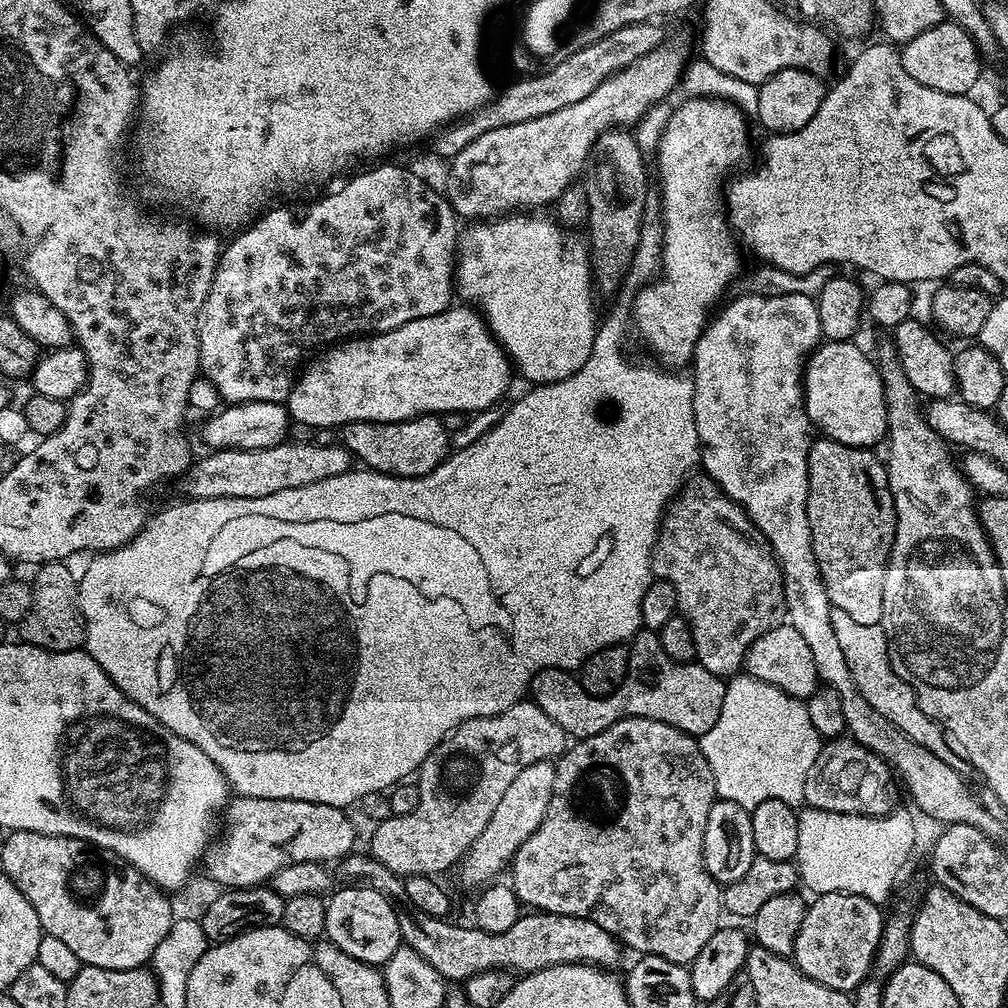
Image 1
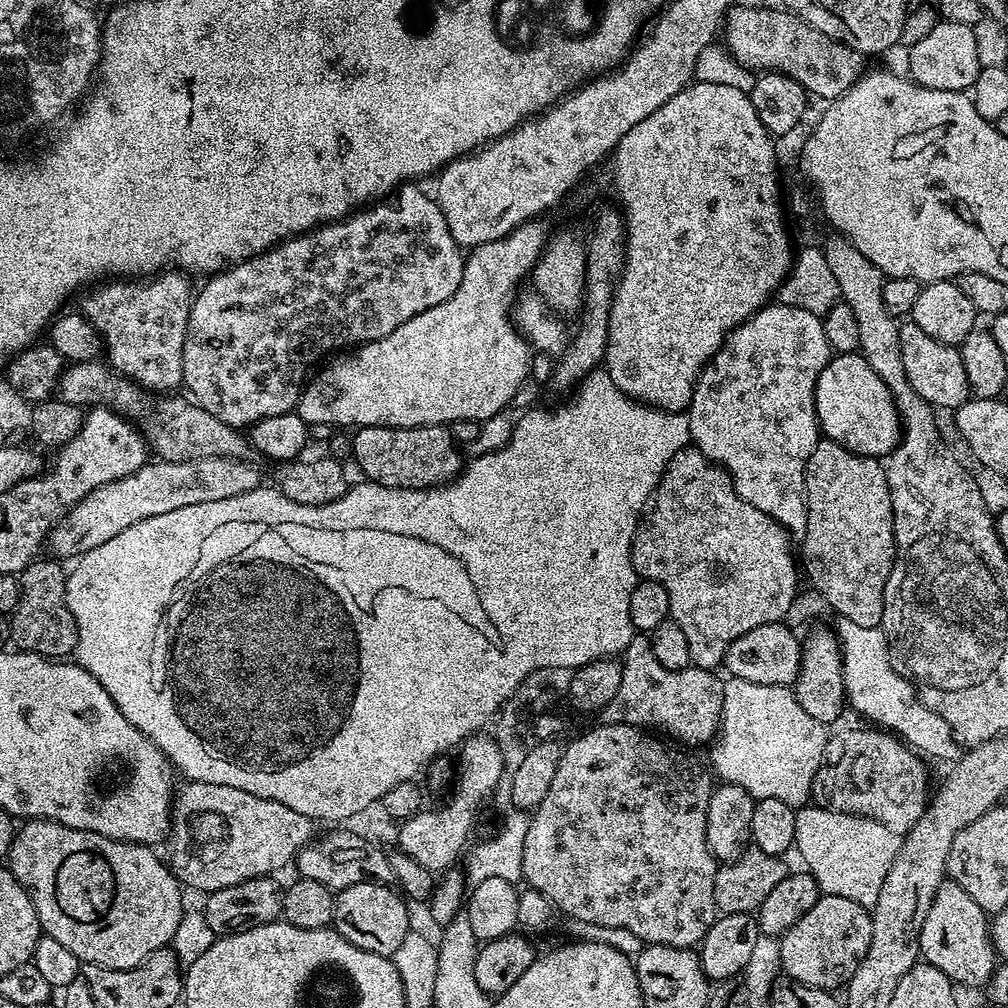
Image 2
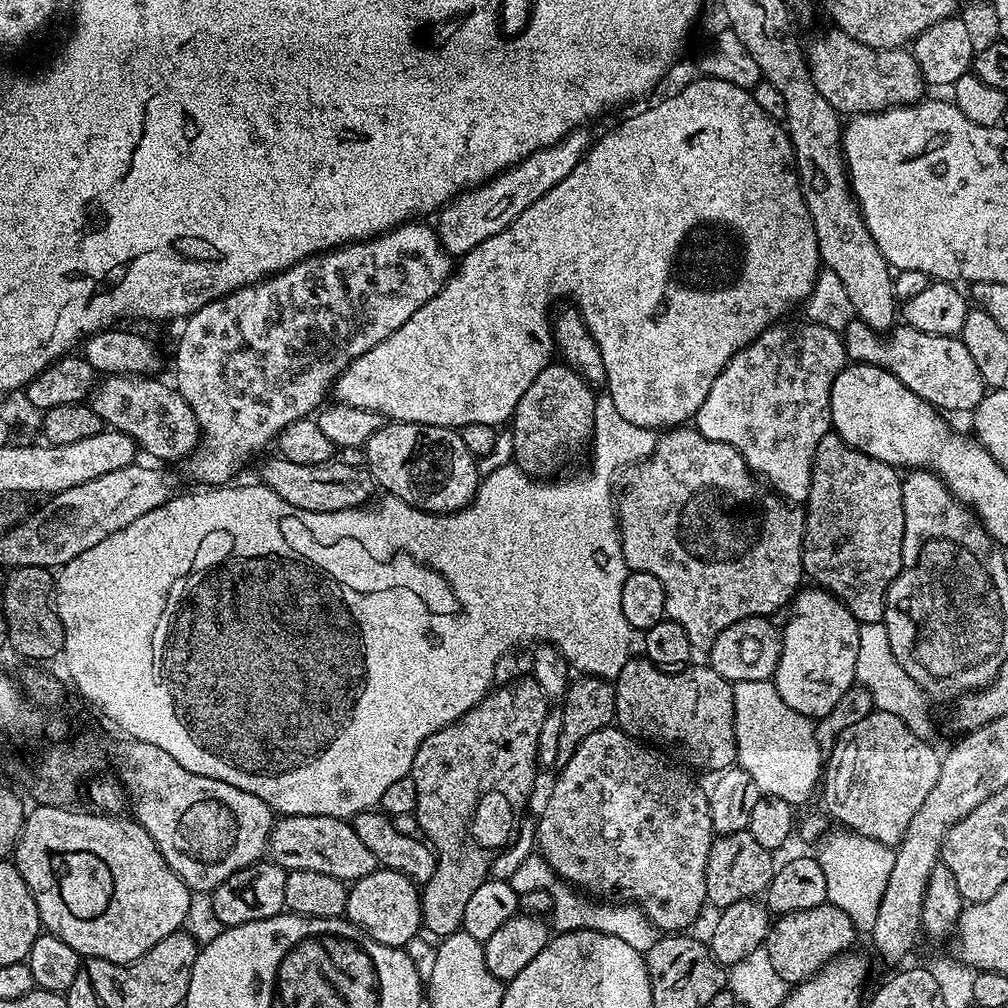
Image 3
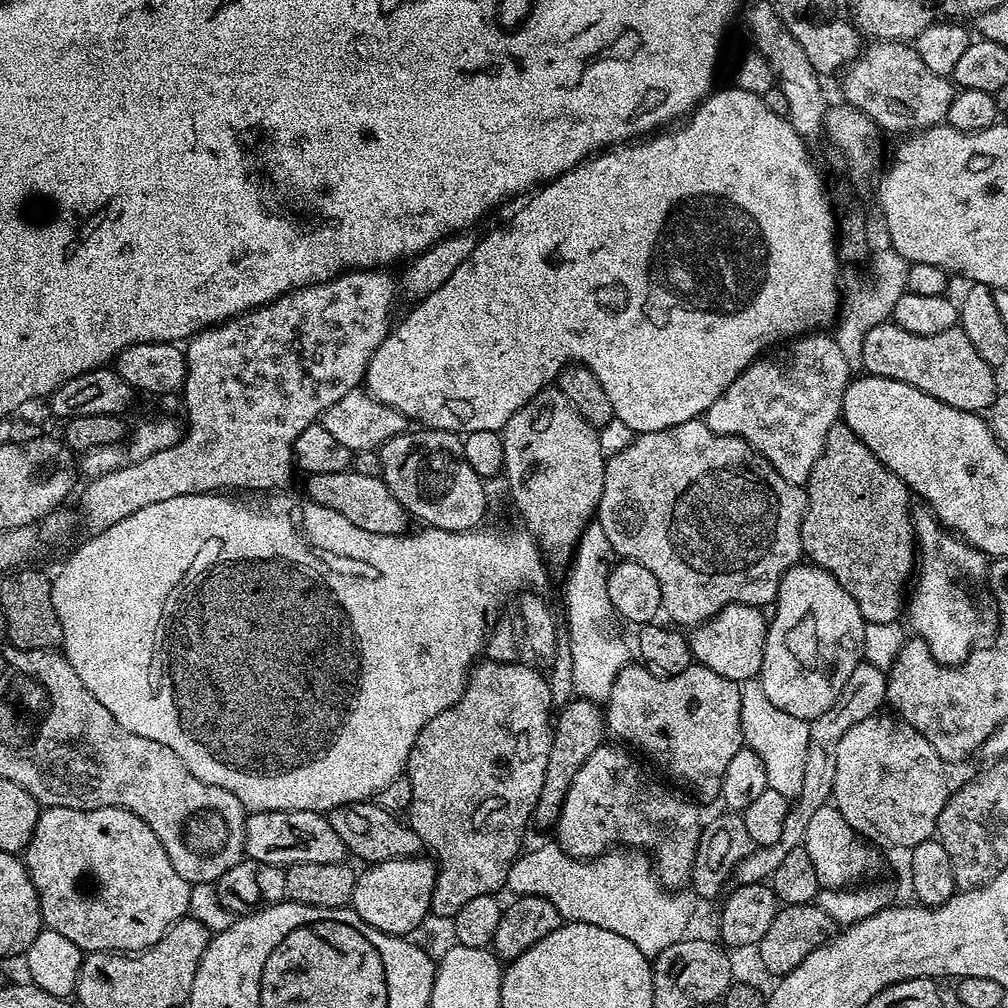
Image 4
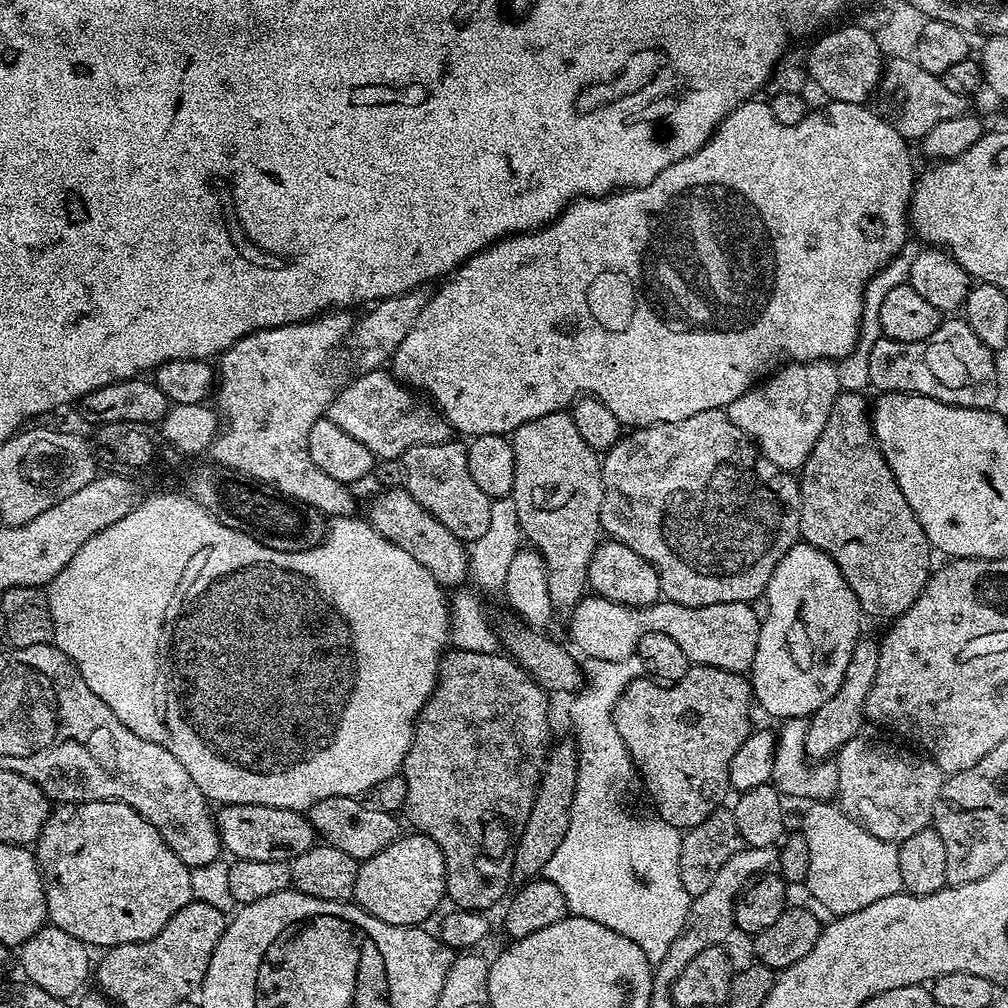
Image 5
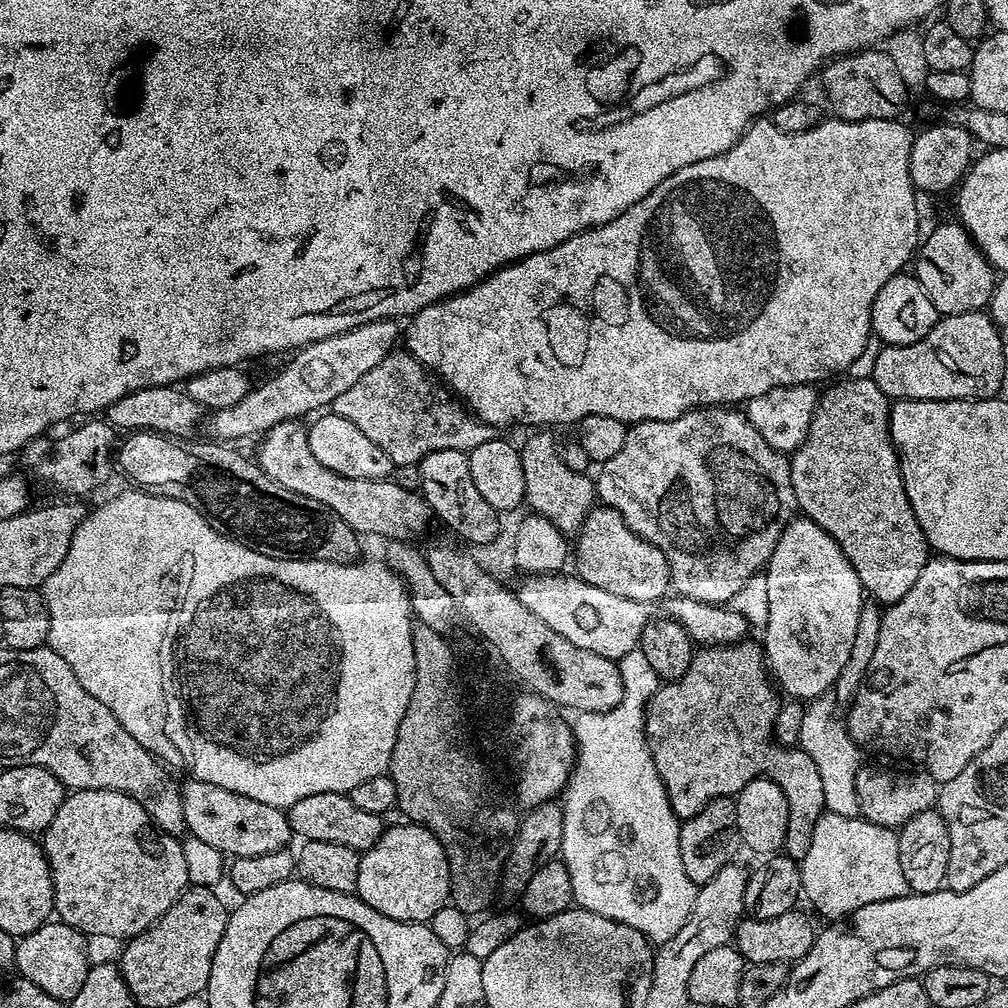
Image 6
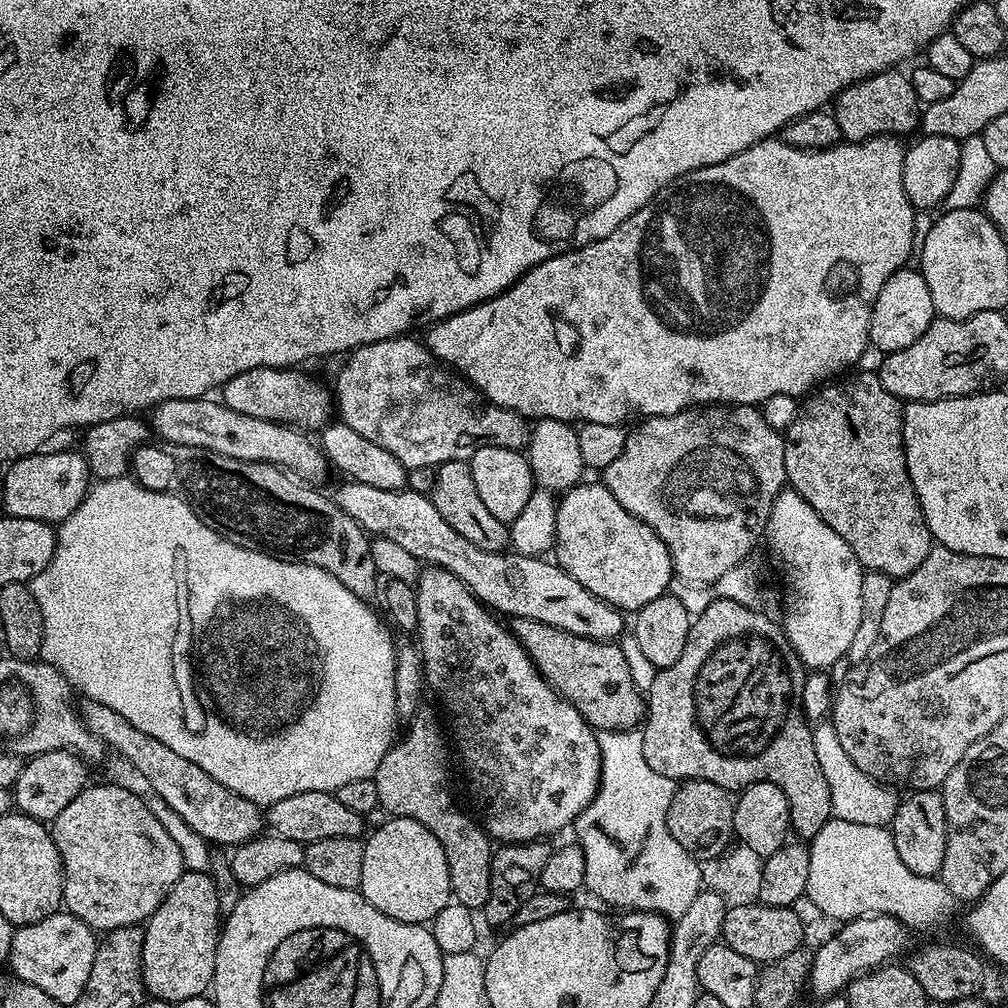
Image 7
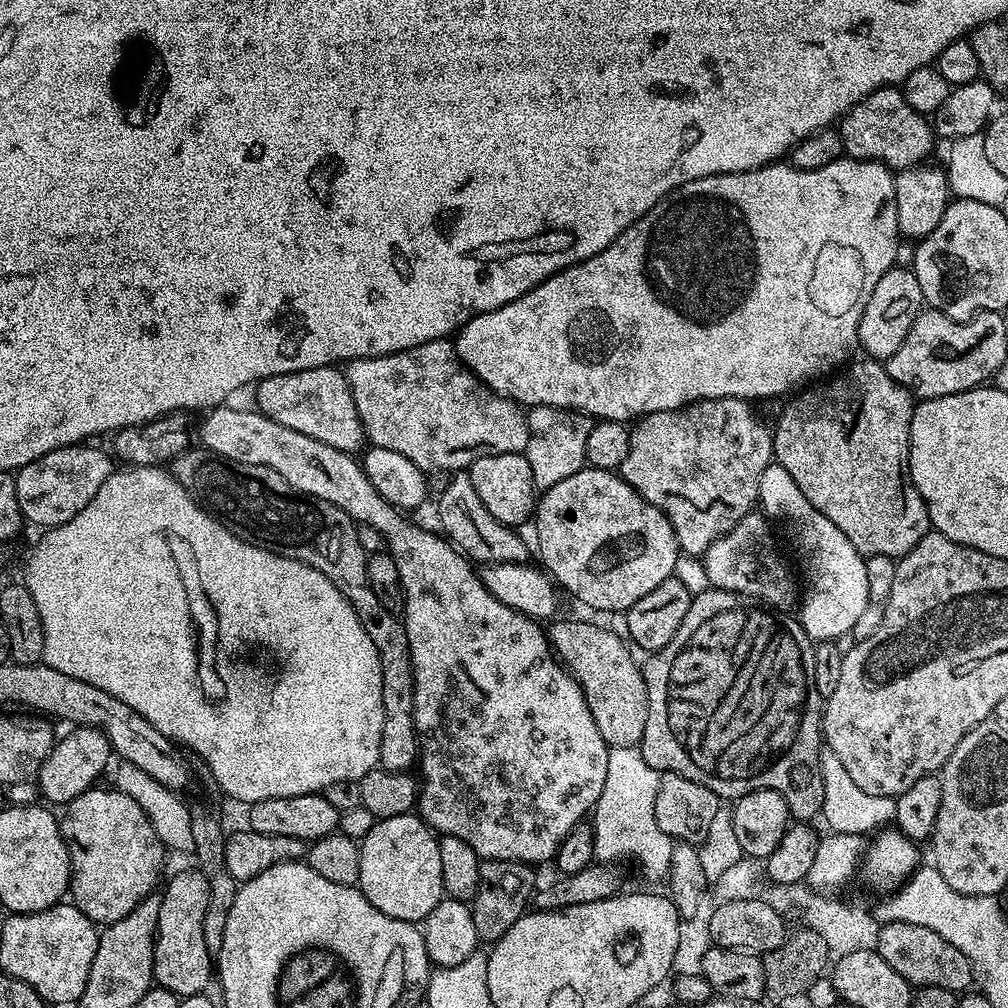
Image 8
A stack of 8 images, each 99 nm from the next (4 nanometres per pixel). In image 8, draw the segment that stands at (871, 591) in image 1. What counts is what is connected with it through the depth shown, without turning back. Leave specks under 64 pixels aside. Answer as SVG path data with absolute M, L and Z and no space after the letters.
M863 359L857 364L849 363L839 374L815 386L805 387L787 401L789 404L785 406L776 428L774 424L772 455L775 463L784 467L790 478L798 482L798 490L806 494L806 502L810 502L814 510L826 514L826 518L830 518L830 522L834 522L834 526L838 526L838 530L842 530L842 534L854 542L854 550L866 558L899 558L914 550L918 541L930 531L928 503L922 494L918 494L908 473L914 397L902 385L894 382L894 378L890 378L881 361Z

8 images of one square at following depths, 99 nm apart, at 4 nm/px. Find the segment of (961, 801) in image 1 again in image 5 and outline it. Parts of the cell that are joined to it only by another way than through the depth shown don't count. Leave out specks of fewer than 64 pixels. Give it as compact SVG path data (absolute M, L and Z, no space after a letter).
M807 360L801 364L795 362L783 365L767 378L748 389L726 411L730 422L738 426L747 436L756 441L759 449L774 466L783 472L795 473L803 468L806 458L810 458L810 450L814 450L814 442L818 442L818 434L826 427L826 418L830 418L830 406L840 397L842 389L839 384L839 370L831 360Z

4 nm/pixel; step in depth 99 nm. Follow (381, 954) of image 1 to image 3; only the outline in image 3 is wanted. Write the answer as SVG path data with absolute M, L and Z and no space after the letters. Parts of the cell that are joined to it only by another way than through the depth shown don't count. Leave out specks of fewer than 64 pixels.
M380 866L349 887L344 916L378 942L404 948L422 932L420 893L421 889L410 878L406 878L406 874Z

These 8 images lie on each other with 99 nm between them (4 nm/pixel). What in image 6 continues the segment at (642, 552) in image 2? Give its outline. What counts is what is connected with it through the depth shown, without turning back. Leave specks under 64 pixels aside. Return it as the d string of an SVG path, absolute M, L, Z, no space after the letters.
M705 406L693 408L690 412L684 412L673 420L643 420L641 424L629 427L626 434L626 443L622 450L614 454L604 464L599 465L595 473L594 483L599 503L605 508L612 508L634 530L636 536L642 537L646 542L658 546L668 563L668 578L670 588L677 596L694 598L698 602L707 604L727 605L748 584L751 576L759 577L763 569L768 566L770 554L774 554L774 546L778 546L778 538L782 530L797 515L798 509L794 498L794 486L790 482L790 460L785 453L774 450L758 430L749 422L743 411L732 406Z

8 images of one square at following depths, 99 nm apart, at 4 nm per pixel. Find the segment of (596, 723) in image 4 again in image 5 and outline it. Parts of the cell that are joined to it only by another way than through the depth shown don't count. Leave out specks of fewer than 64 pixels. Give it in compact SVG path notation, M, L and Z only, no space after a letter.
M575 743L551 745L550 751L544 762L544 770L540 777L540 785L536 787L536 797L534 798L534 806L530 810L530 818L524 824L522 830L522 838L516 847L514 854L514 866L512 867L512 879L516 882L527 882L537 879L543 873L544 867L554 855L554 850L562 844L562 840L566 837L567 828L570 826L571 820L571 803L574 802L575 787L578 786L578 774L580 768L580 758L578 748Z

